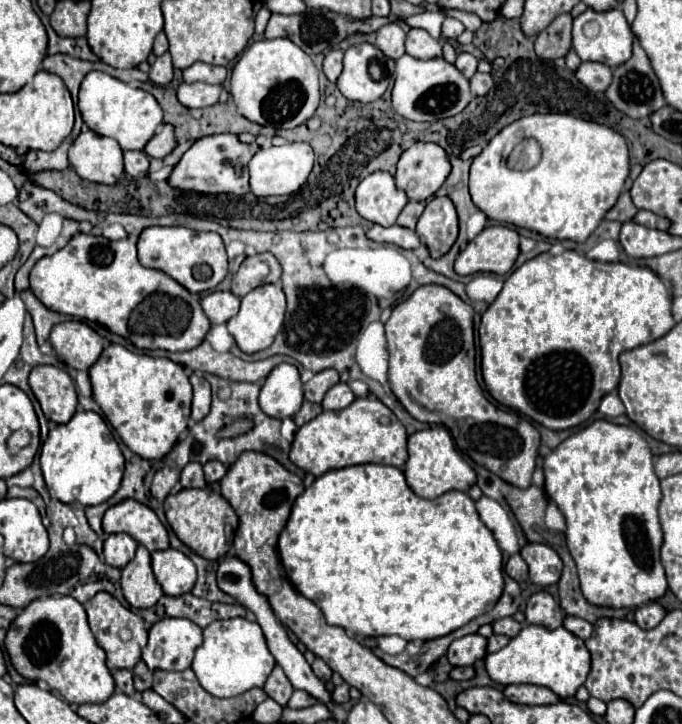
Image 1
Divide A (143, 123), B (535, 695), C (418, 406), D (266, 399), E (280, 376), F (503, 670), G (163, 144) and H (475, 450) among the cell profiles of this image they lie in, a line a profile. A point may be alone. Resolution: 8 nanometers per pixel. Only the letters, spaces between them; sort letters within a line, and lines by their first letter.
A
B
C H
D E
F
G

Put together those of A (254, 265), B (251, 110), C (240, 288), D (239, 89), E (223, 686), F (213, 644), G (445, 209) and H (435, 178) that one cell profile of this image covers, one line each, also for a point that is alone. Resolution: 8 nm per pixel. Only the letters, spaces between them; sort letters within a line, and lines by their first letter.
A C
B D
E F
G
H

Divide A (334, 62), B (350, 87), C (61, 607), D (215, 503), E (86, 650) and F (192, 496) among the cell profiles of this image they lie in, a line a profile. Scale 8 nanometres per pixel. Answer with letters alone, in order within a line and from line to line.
A
B
C E
D F

